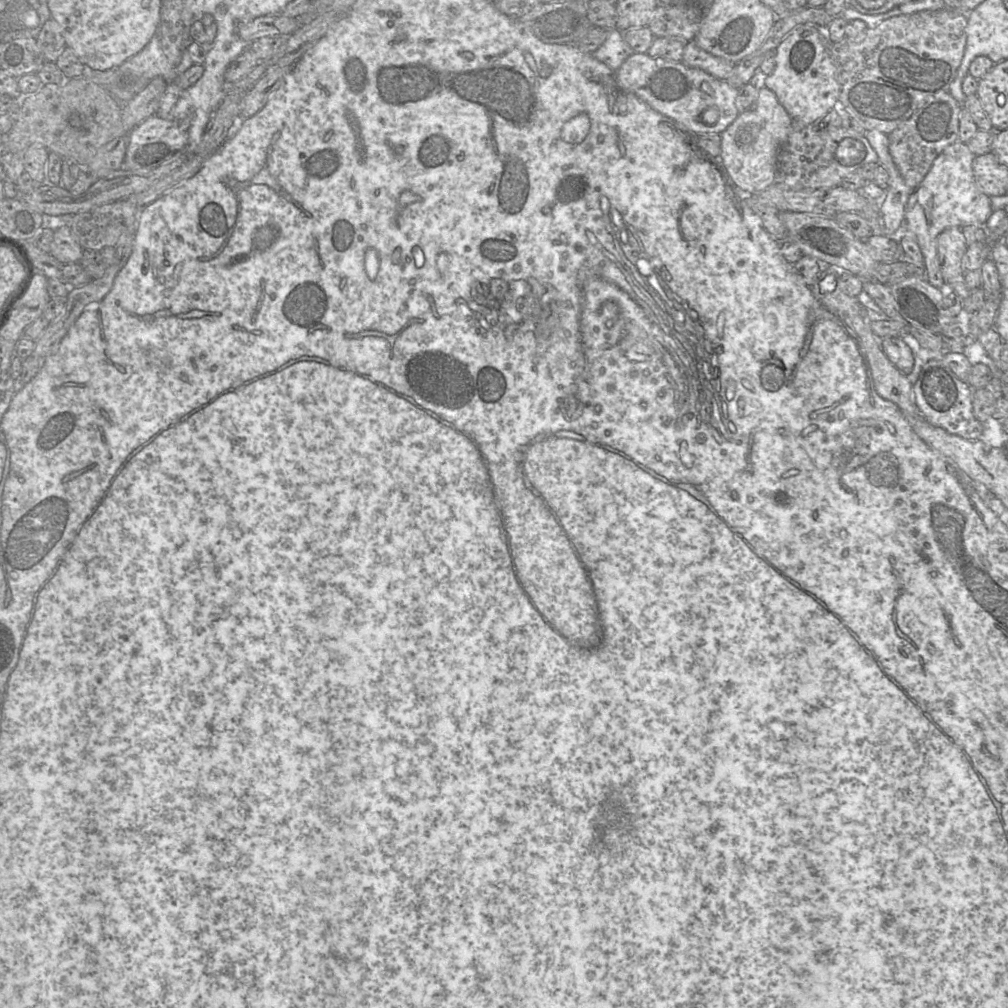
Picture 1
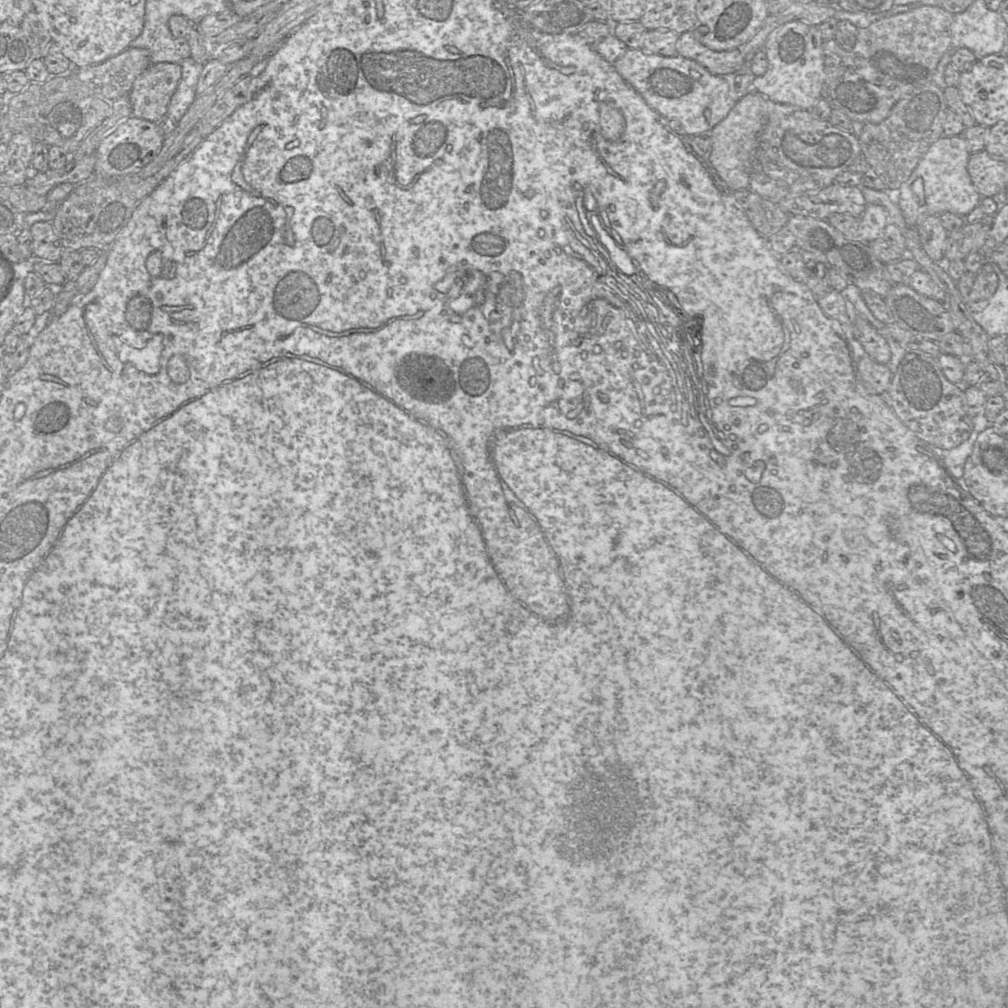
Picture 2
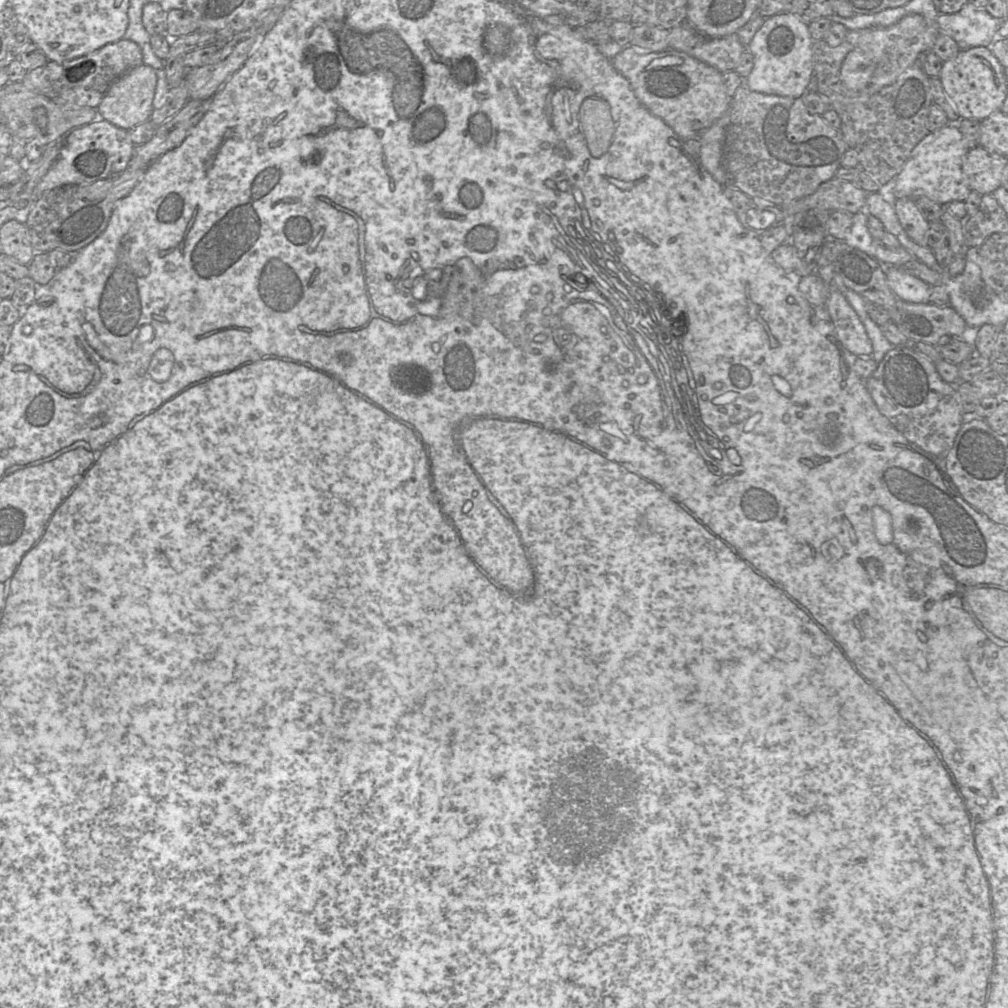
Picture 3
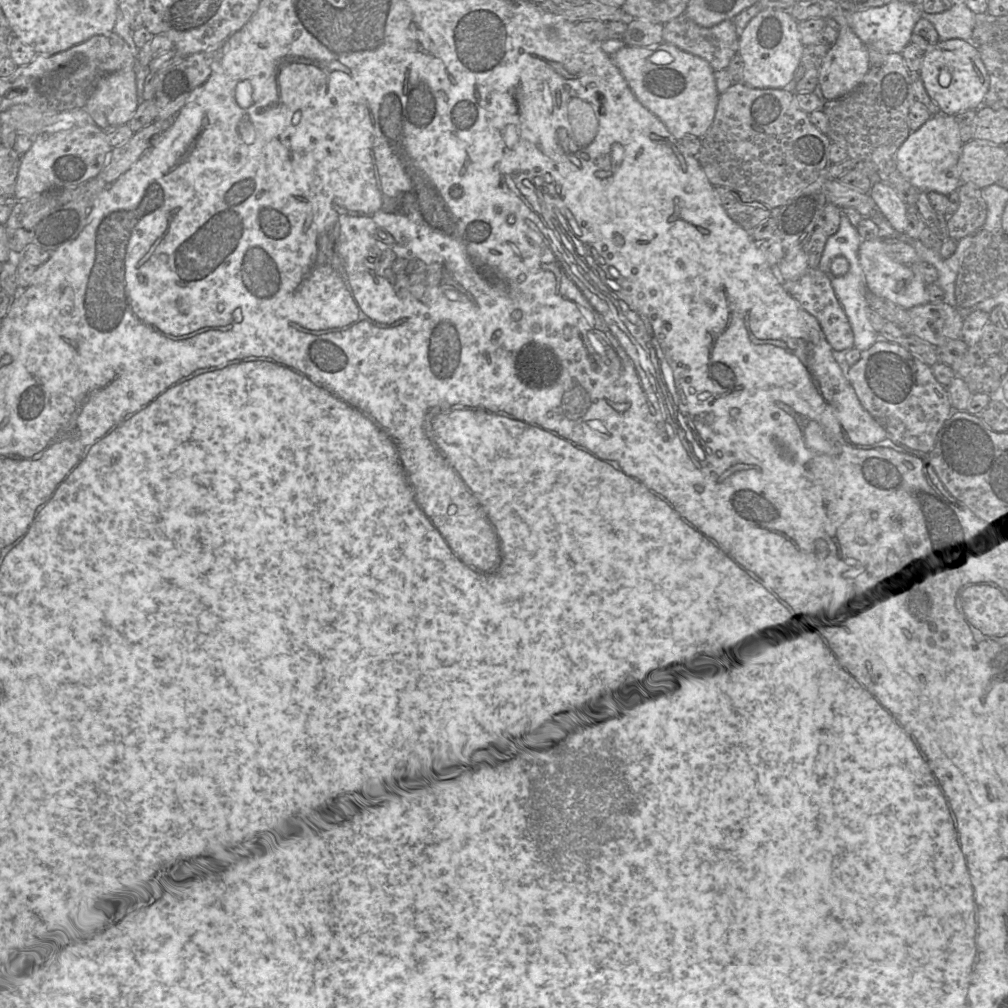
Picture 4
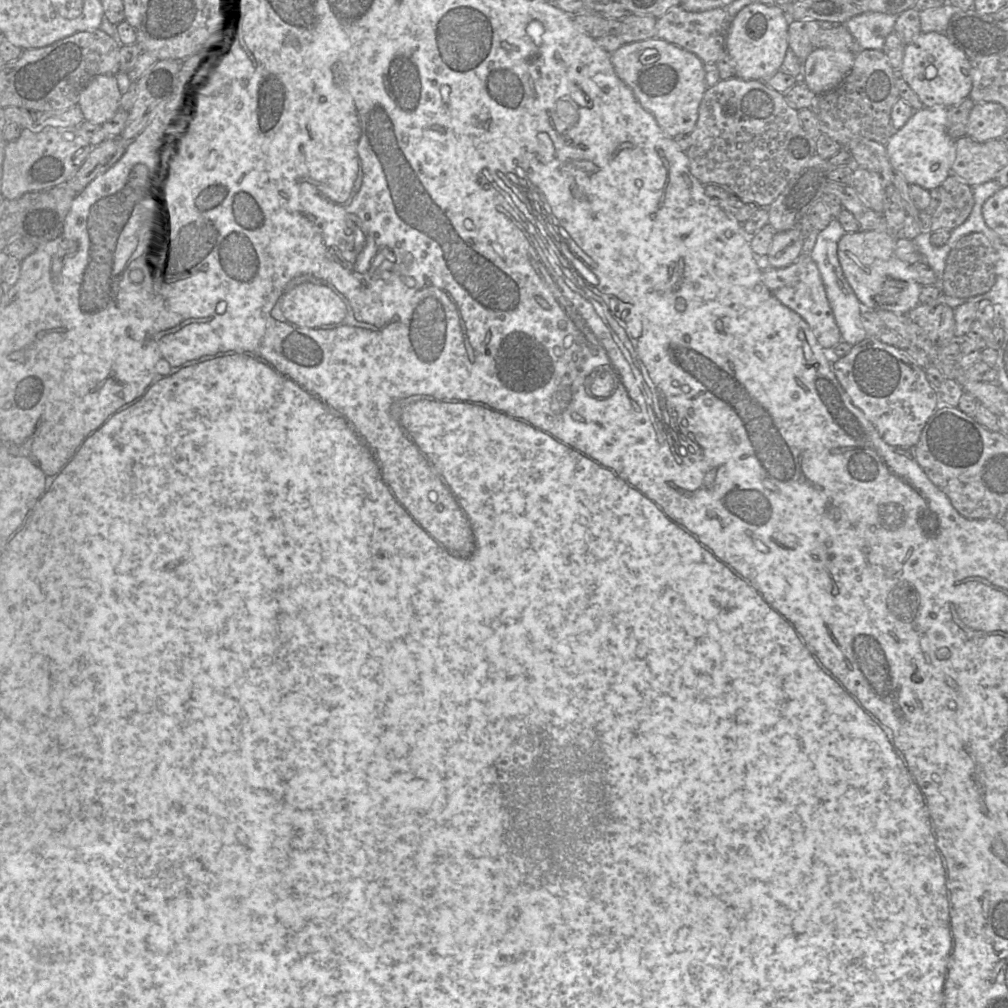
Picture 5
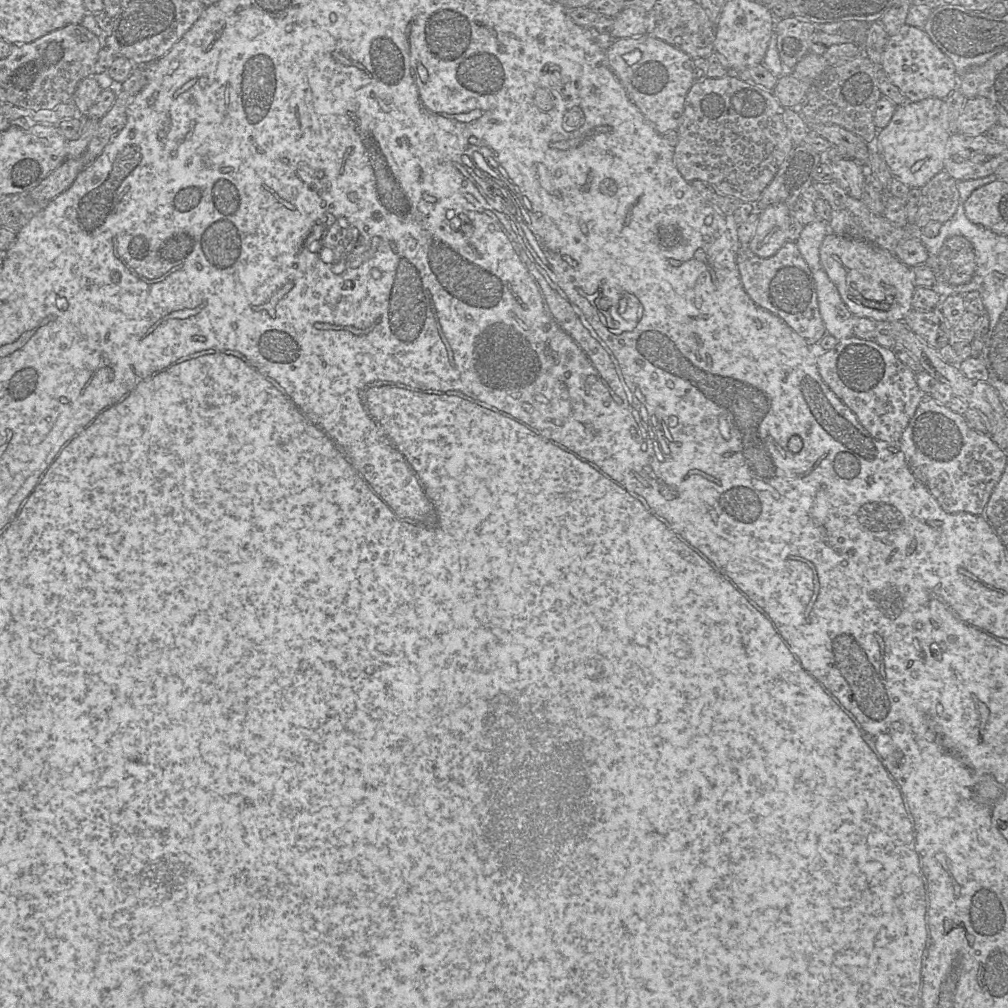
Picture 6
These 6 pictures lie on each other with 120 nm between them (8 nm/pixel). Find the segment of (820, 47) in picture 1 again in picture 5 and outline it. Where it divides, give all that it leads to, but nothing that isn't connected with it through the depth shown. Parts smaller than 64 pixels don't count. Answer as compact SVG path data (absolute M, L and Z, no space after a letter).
M759 2L743 7L729 23L725 36L725 51L734 63L735 76L766 81L778 72L789 50L789 22L789 15L776 7Z

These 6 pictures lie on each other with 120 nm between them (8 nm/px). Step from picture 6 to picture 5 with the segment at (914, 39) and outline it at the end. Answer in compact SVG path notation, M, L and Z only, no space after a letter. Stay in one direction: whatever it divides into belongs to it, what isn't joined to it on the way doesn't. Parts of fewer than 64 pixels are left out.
M921 33L913 42L905 45L899 75L917 94L925 108L955 106L969 98L972 88L970 60L944 33Z

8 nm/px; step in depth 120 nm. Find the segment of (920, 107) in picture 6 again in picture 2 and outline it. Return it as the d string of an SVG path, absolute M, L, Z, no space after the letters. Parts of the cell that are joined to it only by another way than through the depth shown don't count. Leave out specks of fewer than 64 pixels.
M962 135L943 136L929 147L911 176L898 190L898 206L909 228L916 228L927 216L938 216L944 212L964 218L978 206L982 197L967 171L970 155Z

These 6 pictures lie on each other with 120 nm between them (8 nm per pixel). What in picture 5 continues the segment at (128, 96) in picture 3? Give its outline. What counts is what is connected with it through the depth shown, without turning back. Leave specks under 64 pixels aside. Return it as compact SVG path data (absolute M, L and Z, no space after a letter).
M97 75L81 91L77 105L86 121L102 125L120 109L121 97L116 75Z

